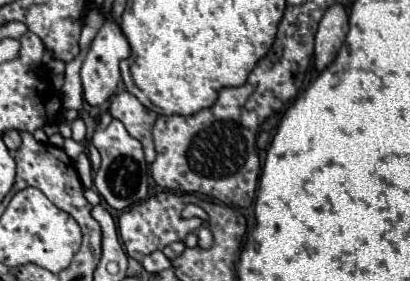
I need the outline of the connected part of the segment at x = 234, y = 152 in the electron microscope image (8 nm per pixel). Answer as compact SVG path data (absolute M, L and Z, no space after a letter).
M253 72L249 82L239 88L223 88L219 92L217 102L211 108L205 108L197 114L157 116L157 122L153 126L157 158L151 164L151 174L161 188L205 194L239 208L247 208L255 200L261 164L257 156L255 134L241 126L239 120L241 106L245 106L247 98L257 88L257 78L253 76L259 76L259 72Z

